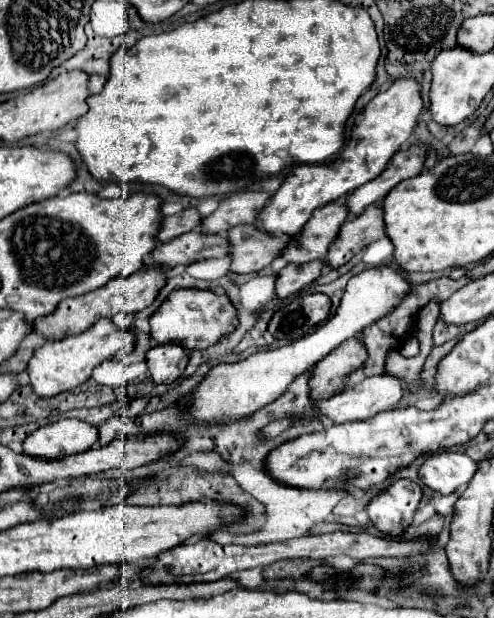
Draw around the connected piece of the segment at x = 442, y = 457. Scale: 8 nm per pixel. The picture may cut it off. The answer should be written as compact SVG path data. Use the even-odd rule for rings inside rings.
M442 451L426 455L424 465L420 467L420 479L432 491L450 495L456 489L464 487L472 479L476 469L478 469L476 461L466 453Z

